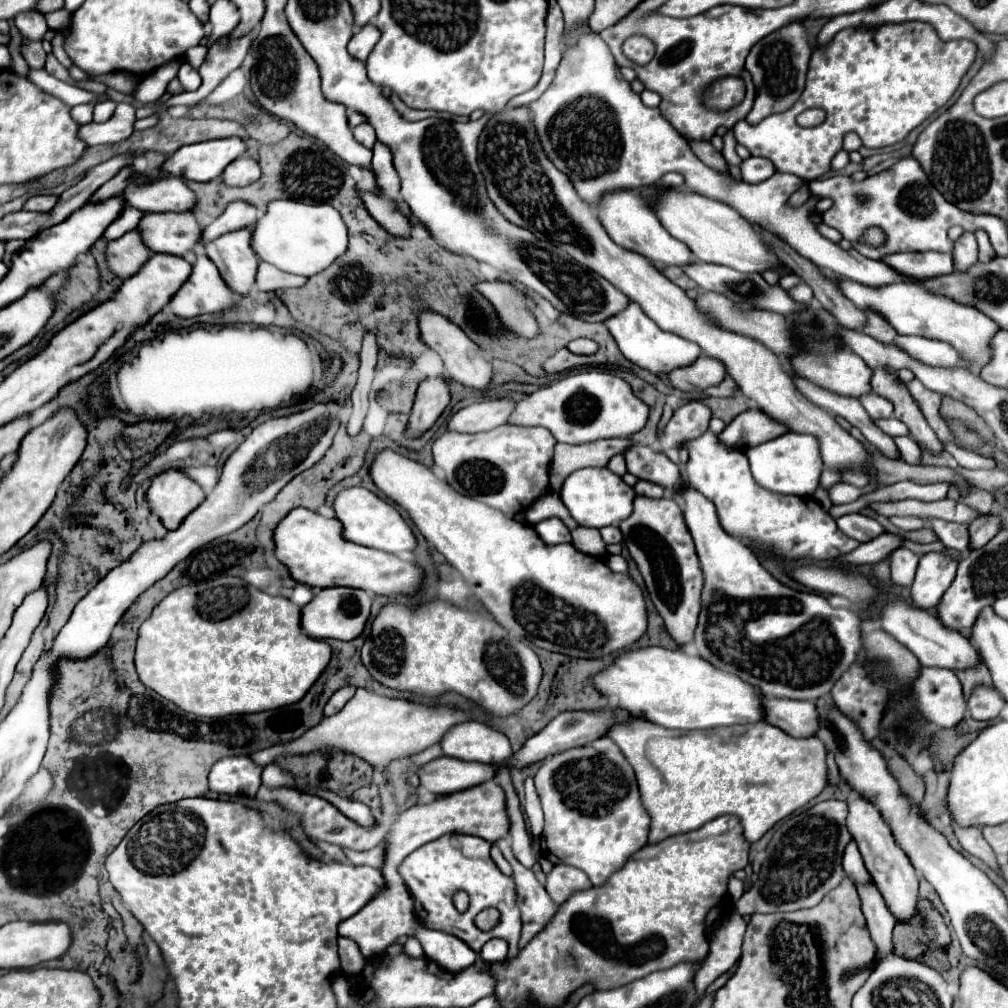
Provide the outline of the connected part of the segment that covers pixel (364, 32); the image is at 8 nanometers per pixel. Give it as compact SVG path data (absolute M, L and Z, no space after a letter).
M366 24L366 26L360 28L360 30L356 32L356 36L350 40L350 44L348 44L350 54L352 54L354 58L358 58L358 60L364 62L364 60L368 58L368 54L374 50L374 46L376 46L378 40L380 40L378 28L376 28L374 24Z

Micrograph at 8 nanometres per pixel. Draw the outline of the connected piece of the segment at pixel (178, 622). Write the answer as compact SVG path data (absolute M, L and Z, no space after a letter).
M232 578L232 584L190 584L182 586L174 592L170 592L150 614L150 618L140 626L138 630L138 646L136 646L136 672L142 684L146 688L158 692L168 702L176 704L180 710L190 712L194 716L206 716L206 718L222 718L230 714L252 714L252 712L264 712L264 710L276 710L282 706L290 706L298 702L310 686L318 680L322 670L330 662L330 646L324 640L310 638L300 628L300 608L292 604L290 600L282 596L268 596L266 592L246 584L242 578Z

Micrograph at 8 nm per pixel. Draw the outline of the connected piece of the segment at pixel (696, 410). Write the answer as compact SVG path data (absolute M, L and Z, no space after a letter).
M688 402L684 406L680 406L674 416L670 418L662 438L660 438L660 446L662 450L668 448L680 448L682 442L692 440L692 436L700 436L702 432L706 432L710 422L710 408L702 402Z

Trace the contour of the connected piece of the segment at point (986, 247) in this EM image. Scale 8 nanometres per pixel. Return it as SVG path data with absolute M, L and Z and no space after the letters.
M978 230L978 232L976 232L976 240L978 240L978 246L980 246L980 262L990 262L990 260L994 260L994 258L996 258L996 252L994 252L994 248L992 248L986 232Z

